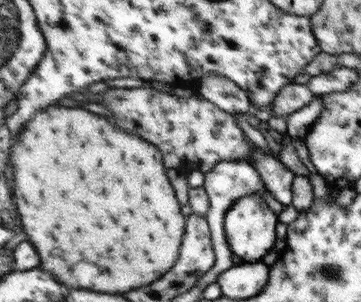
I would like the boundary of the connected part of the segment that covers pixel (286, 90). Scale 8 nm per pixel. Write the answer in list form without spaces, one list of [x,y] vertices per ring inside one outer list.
[[[297,83],[289,84],[280,91],[280,95],[276,96],[276,101],[273,106],[269,108],[255,108],[253,107],[252,113],[260,121],[268,122],[272,117],[288,115],[293,117],[298,108],[306,106],[308,102],[311,102],[313,95],[311,90],[306,85]]]

